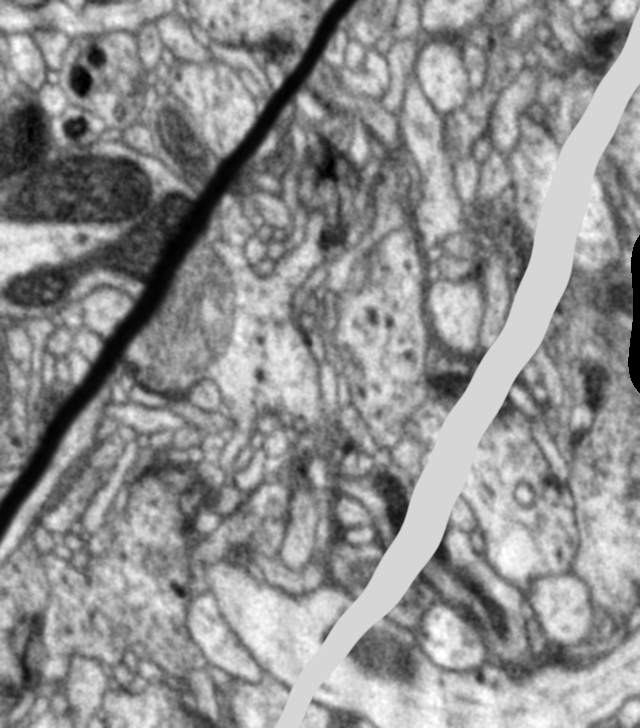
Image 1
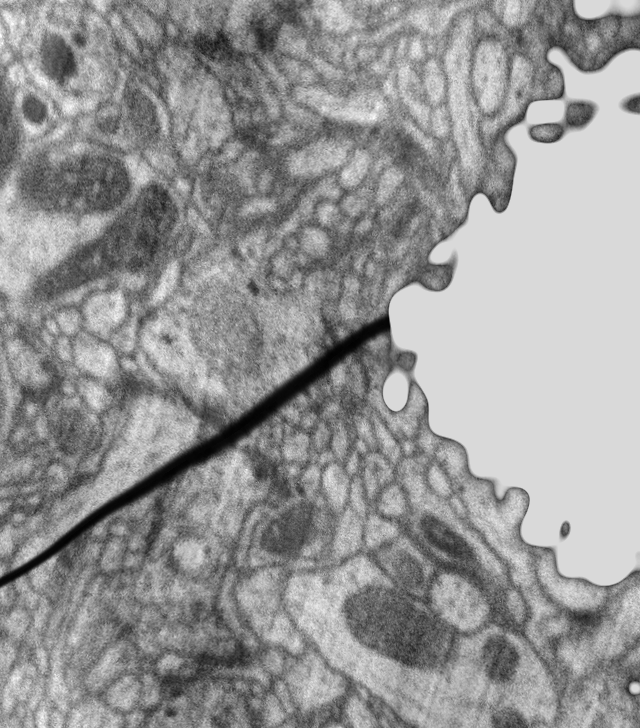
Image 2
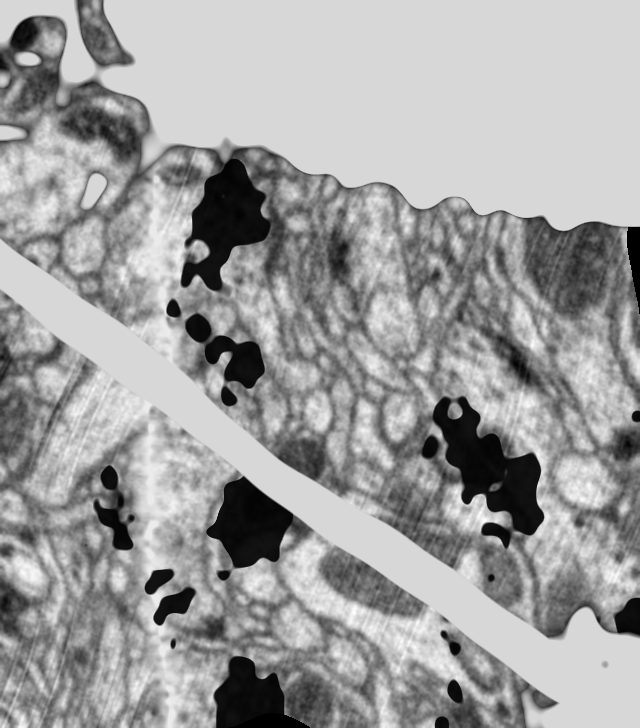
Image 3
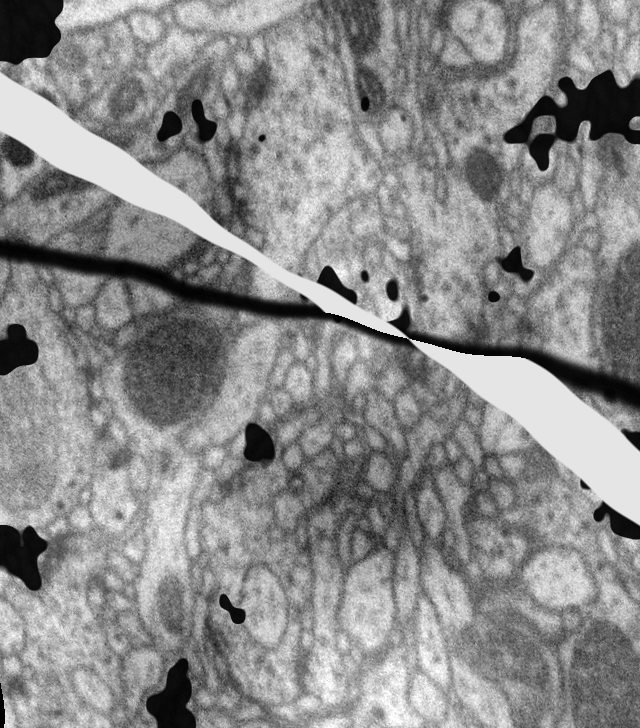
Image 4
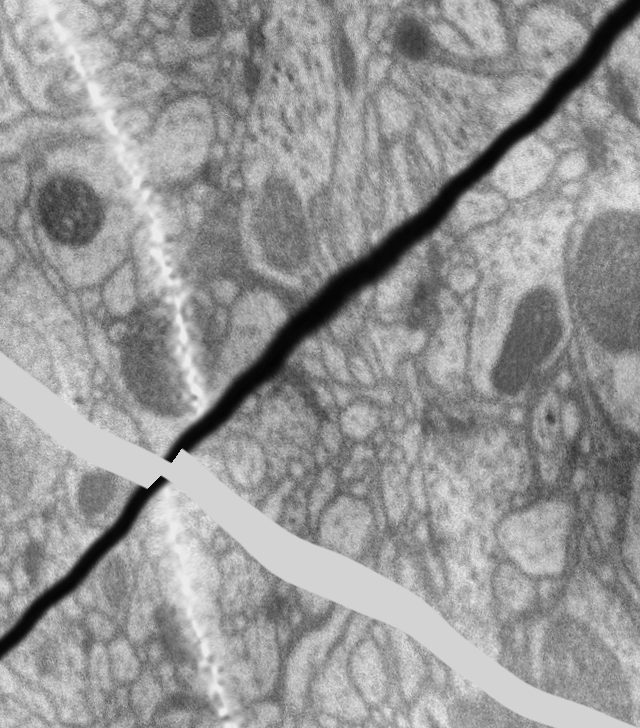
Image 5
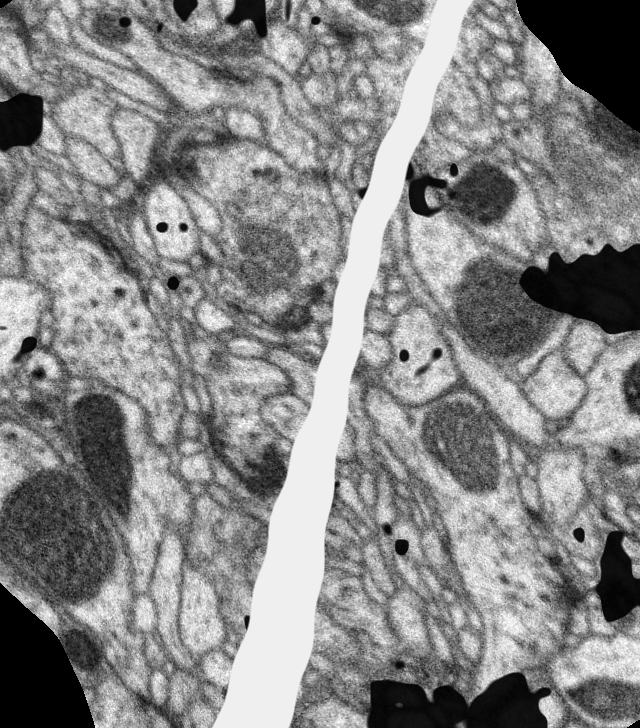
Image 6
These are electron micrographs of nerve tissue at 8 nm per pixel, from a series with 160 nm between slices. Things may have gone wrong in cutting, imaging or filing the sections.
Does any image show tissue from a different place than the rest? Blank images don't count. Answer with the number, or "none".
none

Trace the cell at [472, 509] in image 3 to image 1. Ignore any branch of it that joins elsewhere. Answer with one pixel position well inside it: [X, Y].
[452, 639]

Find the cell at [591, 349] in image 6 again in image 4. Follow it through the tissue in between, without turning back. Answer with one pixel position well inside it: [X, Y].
[111, 310]

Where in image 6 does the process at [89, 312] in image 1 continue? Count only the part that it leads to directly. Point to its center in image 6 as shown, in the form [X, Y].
[553, 388]

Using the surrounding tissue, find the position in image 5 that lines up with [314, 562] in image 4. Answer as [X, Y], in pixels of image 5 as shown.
[275, 511]

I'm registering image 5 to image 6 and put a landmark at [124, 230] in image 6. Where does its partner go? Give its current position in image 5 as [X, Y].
[405, 544]

